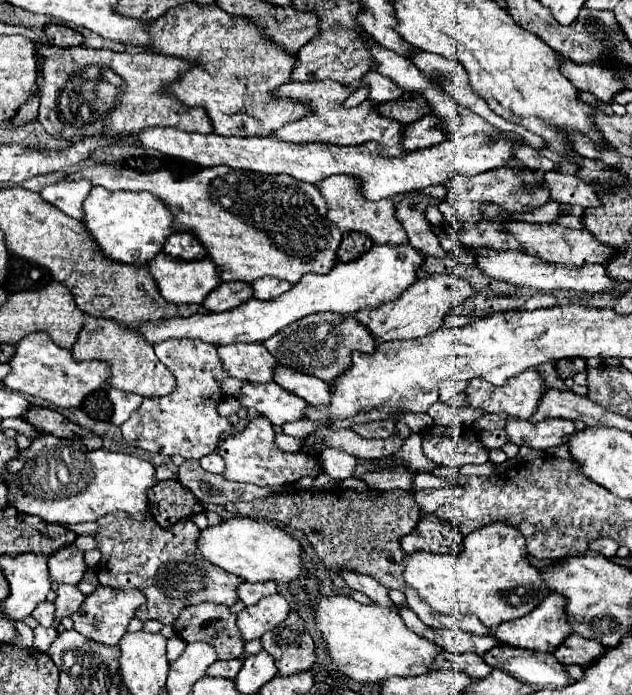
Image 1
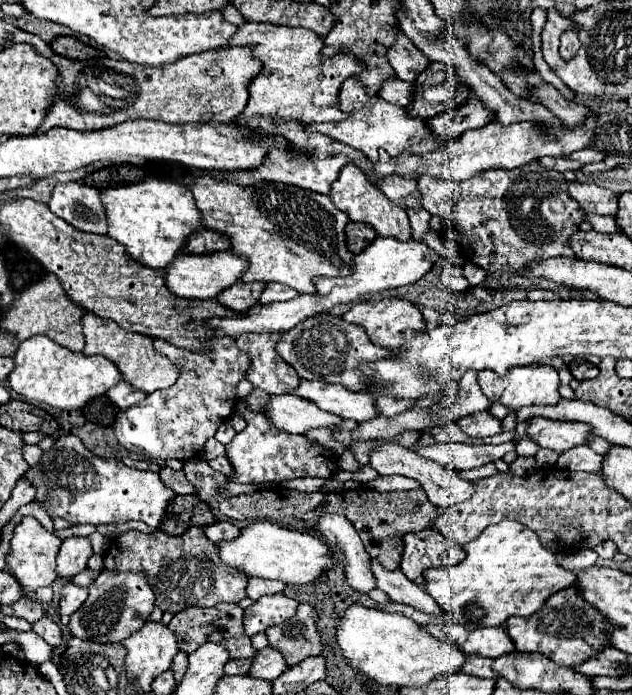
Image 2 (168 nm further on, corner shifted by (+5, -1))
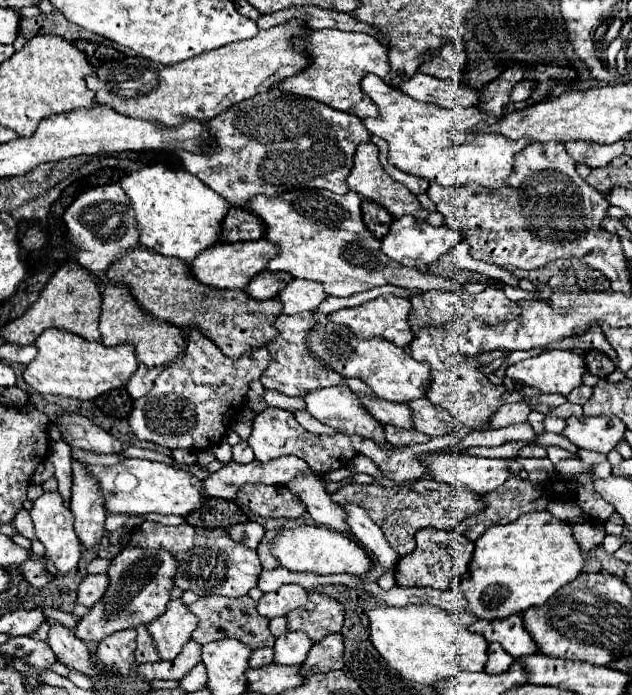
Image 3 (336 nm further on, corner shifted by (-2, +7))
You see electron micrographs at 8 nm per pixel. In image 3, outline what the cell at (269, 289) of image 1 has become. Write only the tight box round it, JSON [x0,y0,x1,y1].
[278,279,326,315]

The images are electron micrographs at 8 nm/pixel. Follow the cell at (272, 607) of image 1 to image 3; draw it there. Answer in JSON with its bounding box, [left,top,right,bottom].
[258,585,312,619]

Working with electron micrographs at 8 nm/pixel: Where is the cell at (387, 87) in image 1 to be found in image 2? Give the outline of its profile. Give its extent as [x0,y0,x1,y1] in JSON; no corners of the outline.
[379,79,413,107]

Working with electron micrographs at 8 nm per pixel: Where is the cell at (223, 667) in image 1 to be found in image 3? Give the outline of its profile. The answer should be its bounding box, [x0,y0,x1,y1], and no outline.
[250,647,274,667]

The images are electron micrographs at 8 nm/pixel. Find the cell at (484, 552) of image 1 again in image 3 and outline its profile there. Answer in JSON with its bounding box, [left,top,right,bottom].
[456,511,584,619]

